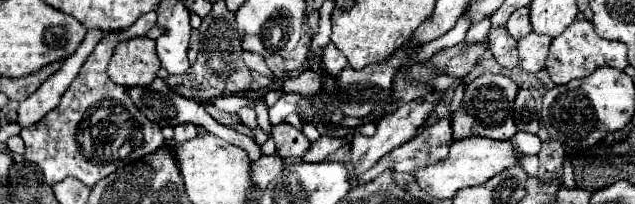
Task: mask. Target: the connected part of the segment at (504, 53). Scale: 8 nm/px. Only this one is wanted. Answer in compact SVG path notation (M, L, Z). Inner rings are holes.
M493 28L487 36L489 40L489 50L495 56L495 60L503 66L503 68L515 68L517 66L517 42L507 34L505 28Z

